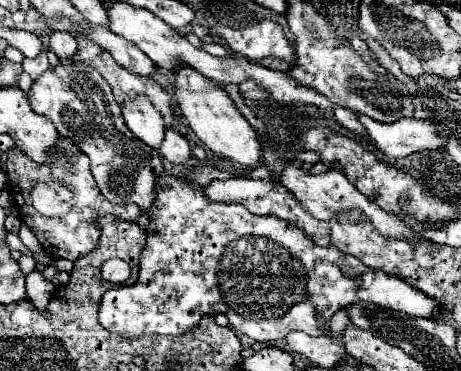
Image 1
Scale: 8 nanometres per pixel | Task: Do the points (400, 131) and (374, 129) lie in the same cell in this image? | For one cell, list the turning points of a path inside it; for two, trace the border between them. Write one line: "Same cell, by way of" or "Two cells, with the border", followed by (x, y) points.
Same cell, by way of (387, 133)

